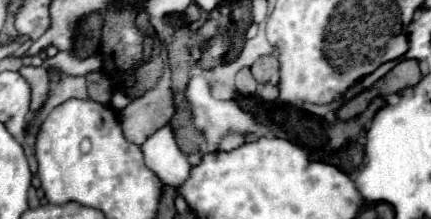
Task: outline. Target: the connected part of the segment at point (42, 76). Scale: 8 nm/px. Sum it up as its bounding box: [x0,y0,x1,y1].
[19,65,49,113]

